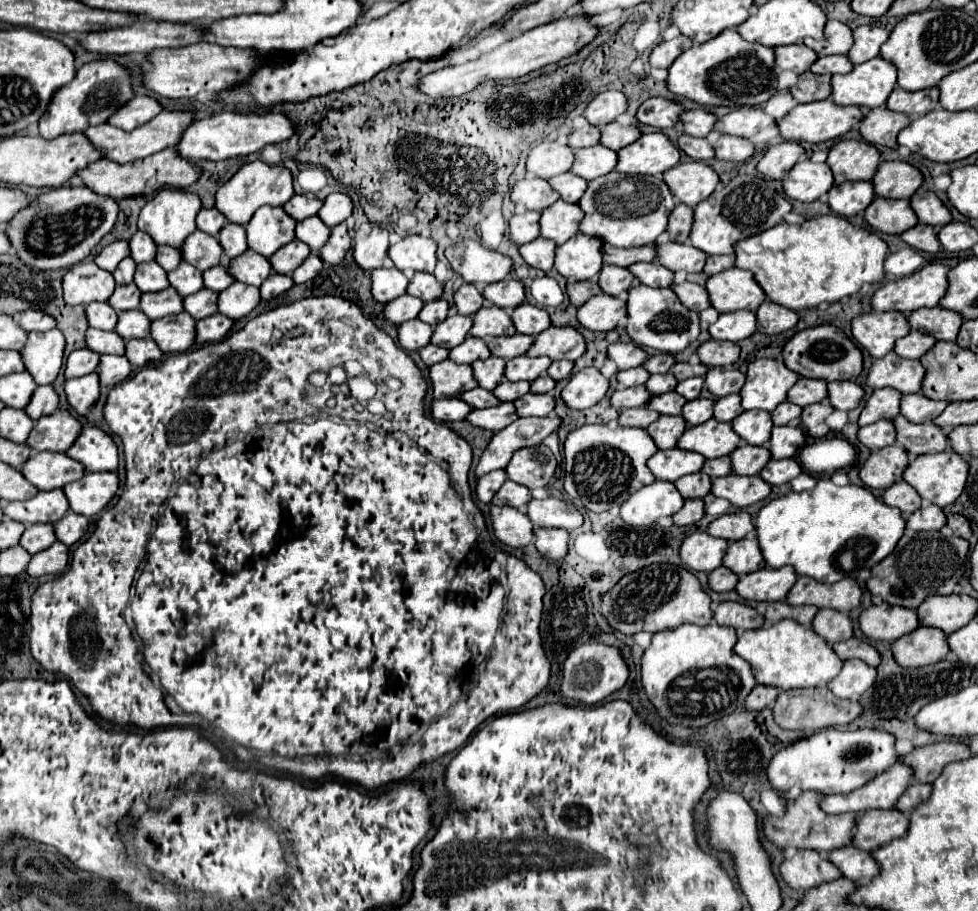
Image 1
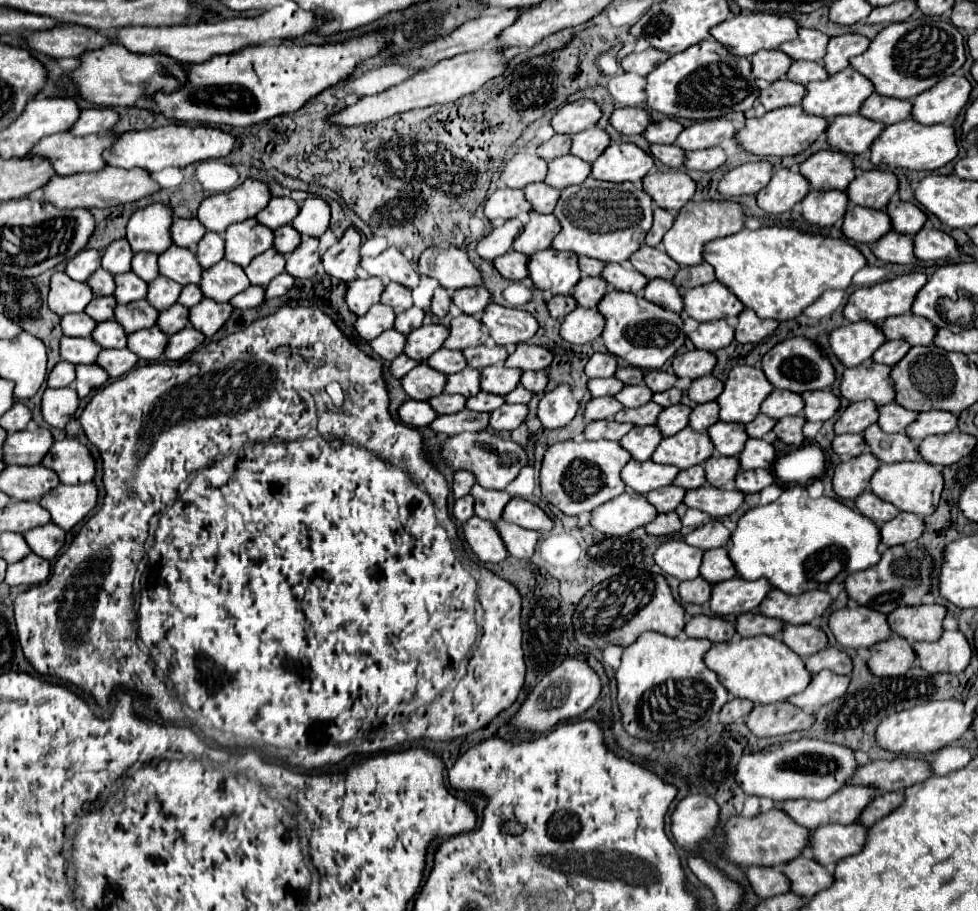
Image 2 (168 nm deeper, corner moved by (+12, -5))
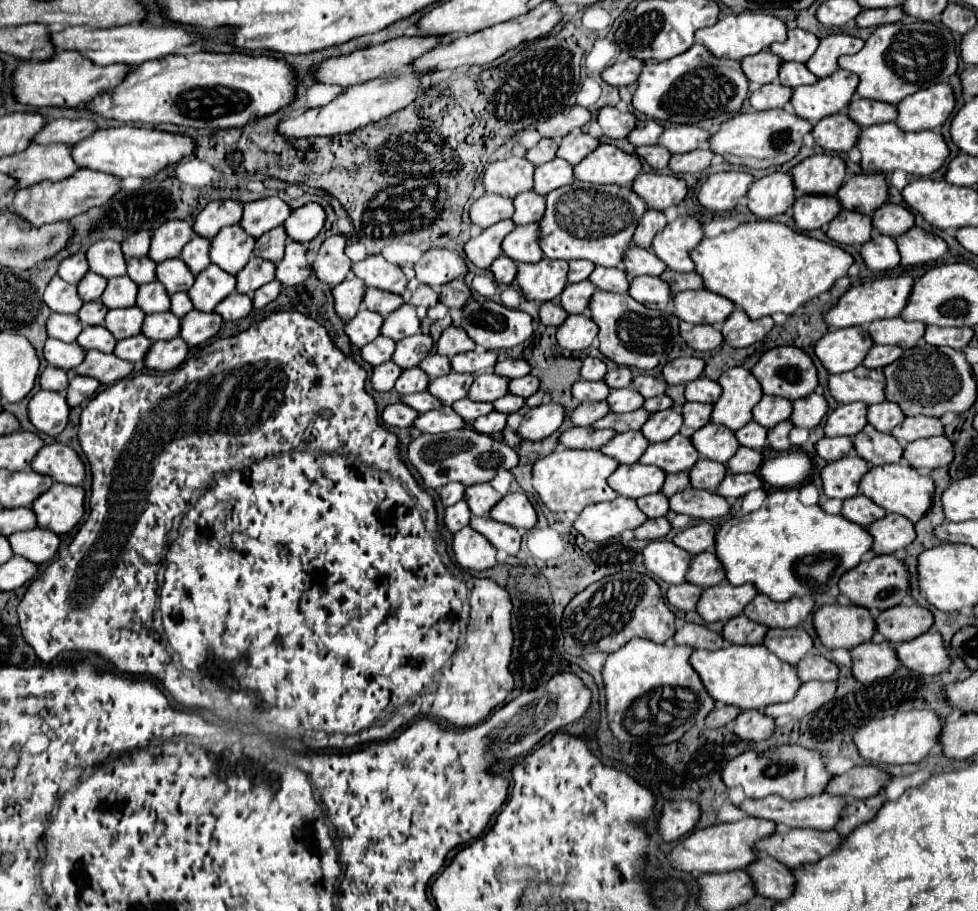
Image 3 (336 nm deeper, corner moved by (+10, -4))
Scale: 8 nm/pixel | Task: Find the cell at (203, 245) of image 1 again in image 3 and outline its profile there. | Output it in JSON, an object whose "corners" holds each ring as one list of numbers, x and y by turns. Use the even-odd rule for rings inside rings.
{"corners":[[173,257,157,265,157,279,165,285,169,295,173,295,177,291,189,291,195,275,191,273,191,269,187,269,187,265,183,265,183,261,179,261,179,257]]}

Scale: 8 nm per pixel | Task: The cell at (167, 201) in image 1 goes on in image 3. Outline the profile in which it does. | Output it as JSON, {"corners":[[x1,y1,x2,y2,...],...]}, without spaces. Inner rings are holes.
{"corners":[[143,231,143,233,133,233,131,237,127,237,127,241,121,243,123,255,129,257,143,257,147,255,147,249,151,245,151,233]]}

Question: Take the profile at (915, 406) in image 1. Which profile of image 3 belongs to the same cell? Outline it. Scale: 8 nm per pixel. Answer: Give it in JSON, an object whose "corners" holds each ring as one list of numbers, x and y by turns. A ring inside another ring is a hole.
{"corners":[[883,401,877,405,871,405,867,409,867,421,881,433,889,433,891,429,895,429,897,425,901,425,905,419,903,411,899,409,899,405,891,403,891,401]]}

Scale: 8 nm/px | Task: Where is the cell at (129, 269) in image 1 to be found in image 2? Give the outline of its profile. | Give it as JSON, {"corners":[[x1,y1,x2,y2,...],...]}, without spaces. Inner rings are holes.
{"corners":[[95,270,93,276,85,280,85,284,93,290,93,296,111,296,113,294,113,276,105,274,105,270]]}

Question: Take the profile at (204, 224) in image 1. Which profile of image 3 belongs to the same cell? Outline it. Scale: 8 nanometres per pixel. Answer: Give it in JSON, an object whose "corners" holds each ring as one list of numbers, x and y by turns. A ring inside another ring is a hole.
{"corners":[[167,221,153,231,149,257,155,263,161,263,163,259,179,257,179,253,183,251,183,245,187,245,187,241,191,241,193,235,195,231,189,221]]}

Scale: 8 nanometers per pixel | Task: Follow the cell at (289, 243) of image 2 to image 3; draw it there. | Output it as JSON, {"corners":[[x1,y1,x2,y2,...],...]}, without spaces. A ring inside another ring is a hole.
{"corners":[[275,227,275,229,271,229,269,233,265,233,263,237,257,239,253,255,263,257,263,259,269,259,269,261,273,261,273,263,279,263,279,261,283,259,285,243,287,243,287,233,285,233,285,229]]}

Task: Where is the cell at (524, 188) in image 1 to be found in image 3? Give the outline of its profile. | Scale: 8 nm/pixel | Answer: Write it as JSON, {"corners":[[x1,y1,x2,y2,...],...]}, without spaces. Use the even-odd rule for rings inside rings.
{"corners":[[485,193,481,199,477,199,471,205,469,215,471,215,471,221,475,225,489,227,497,221,511,219,513,211,515,211,515,207,511,205,509,197,499,197,499,195,493,195,493,193]]}

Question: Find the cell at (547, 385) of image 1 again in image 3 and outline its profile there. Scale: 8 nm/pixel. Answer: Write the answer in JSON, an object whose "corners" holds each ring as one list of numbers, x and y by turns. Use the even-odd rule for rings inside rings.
{"corners":[[507,393,505,397,501,397,499,401,493,403,495,411,501,411,501,413,515,413,515,411,519,411,523,405,525,405,525,399,523,399,523,397,515,397,513,393]]}

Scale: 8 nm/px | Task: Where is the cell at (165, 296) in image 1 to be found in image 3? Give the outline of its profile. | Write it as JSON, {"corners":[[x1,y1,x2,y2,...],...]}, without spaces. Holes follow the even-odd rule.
{"corners":[[137,305,127,309,113,309,105,317,105,327,115,335,115,339,127,339,141,333,143,319,145,313]]}

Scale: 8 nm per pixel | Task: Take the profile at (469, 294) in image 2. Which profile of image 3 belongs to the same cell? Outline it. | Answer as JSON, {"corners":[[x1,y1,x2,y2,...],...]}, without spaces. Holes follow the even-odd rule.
{"corners":[[463,279,443,285,443,291,441,291,441,303,447,305,449,309,463,309,463,305,467,305,467,299,471,297,473,297,471,289,465,285]]}

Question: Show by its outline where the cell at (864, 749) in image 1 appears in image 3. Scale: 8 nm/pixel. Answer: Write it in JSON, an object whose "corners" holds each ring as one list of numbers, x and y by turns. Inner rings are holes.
{"corners":[[781,745,773,751,745,751,731,759,723,769,723,783,727,787,743,787,749,799,763,799,767,795,781,795,789,801,813,797,827,789,833,775,827,771,827,765,819,753,811,753,799,745]]}

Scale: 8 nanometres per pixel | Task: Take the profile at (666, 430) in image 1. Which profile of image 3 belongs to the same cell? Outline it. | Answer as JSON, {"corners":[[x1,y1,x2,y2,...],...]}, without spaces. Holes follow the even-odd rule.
{"corners":[[627,431,627,433,617,433,607,445,601,447,601,451,617,459,619,463,637,463,647,447,649,441,647,437,643,437,641,431]]}

